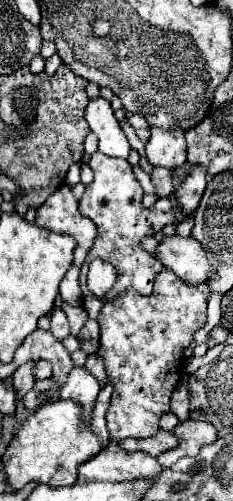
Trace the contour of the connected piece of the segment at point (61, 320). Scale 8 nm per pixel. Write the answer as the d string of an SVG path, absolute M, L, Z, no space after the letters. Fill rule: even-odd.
M53 306L51 310L51 328L49 332L57 338L57 340L63 340L67 338L71 332L69 332L69 322L67 322L67 316L65 312L59 308L59 306Z

